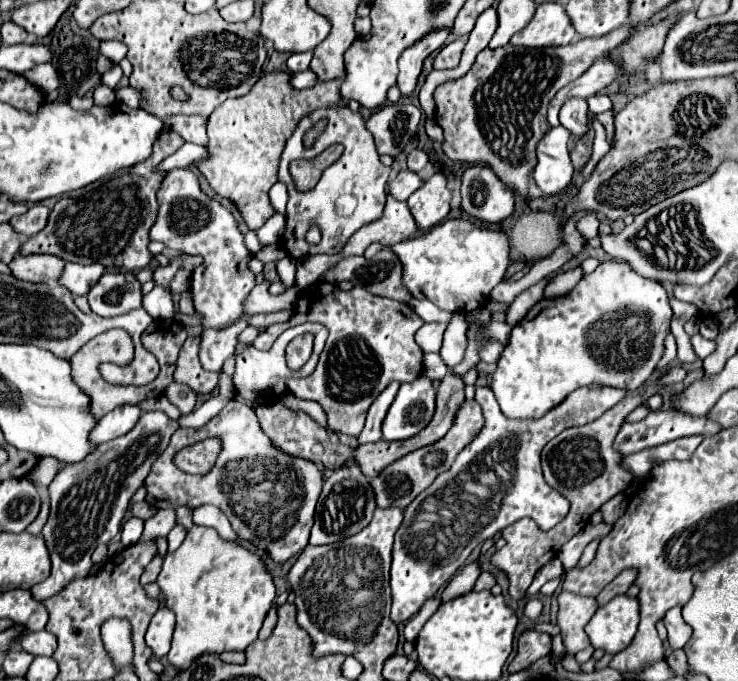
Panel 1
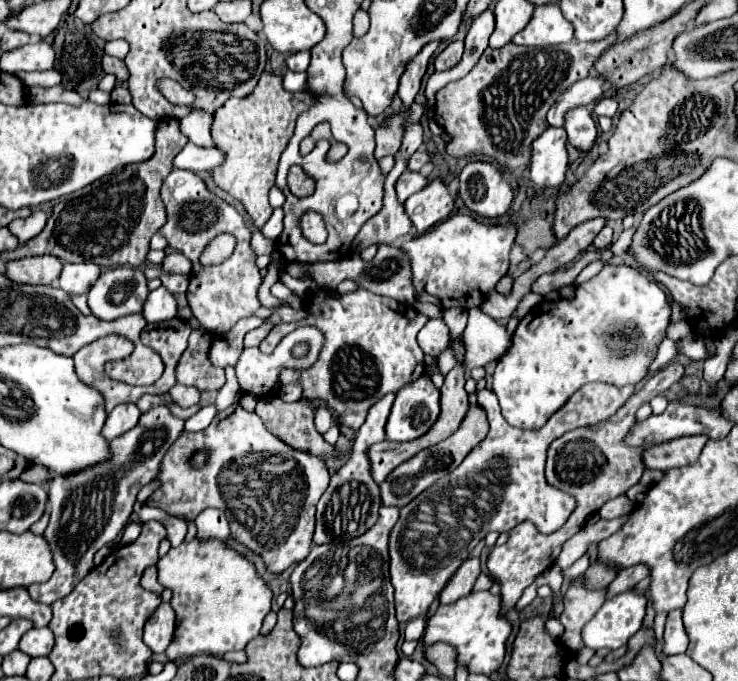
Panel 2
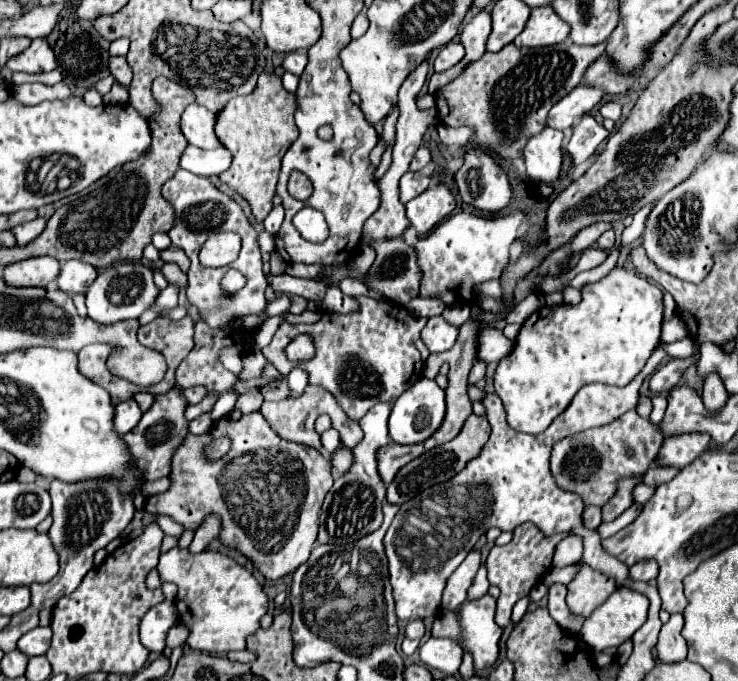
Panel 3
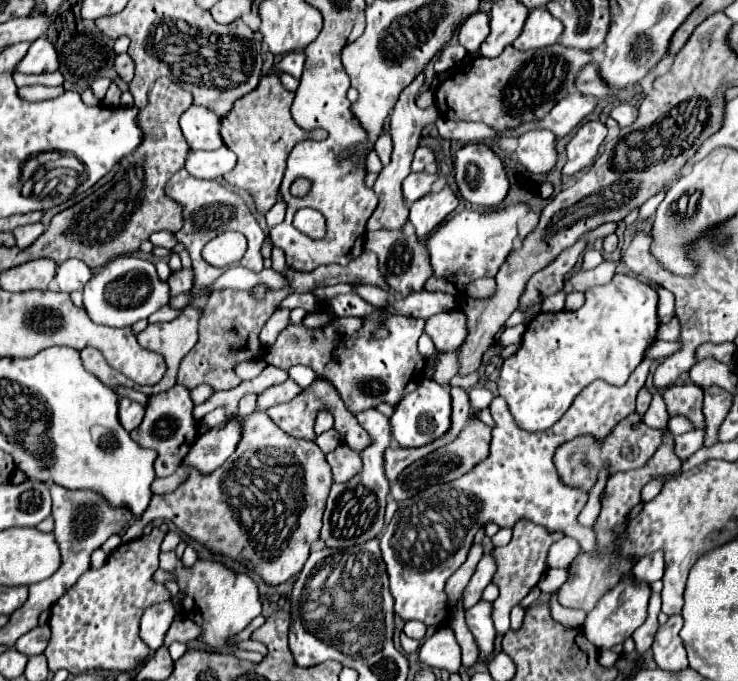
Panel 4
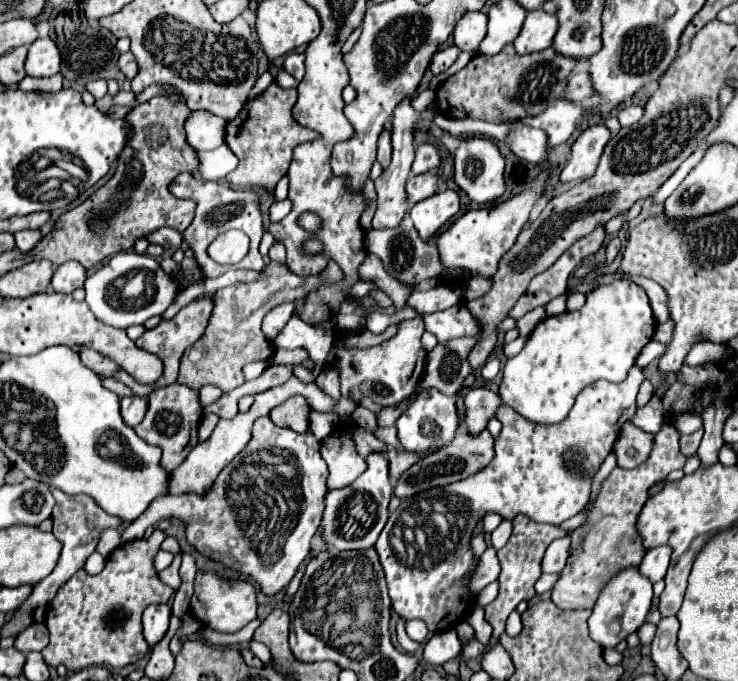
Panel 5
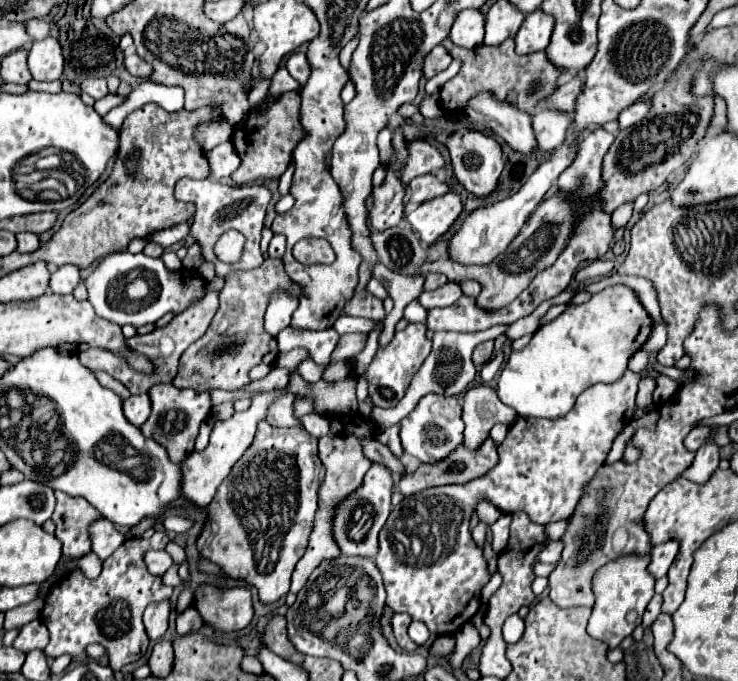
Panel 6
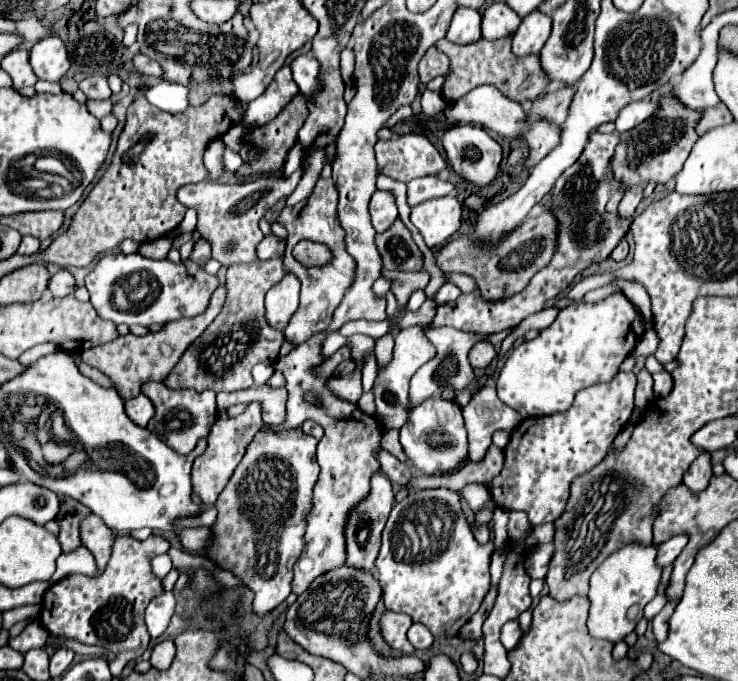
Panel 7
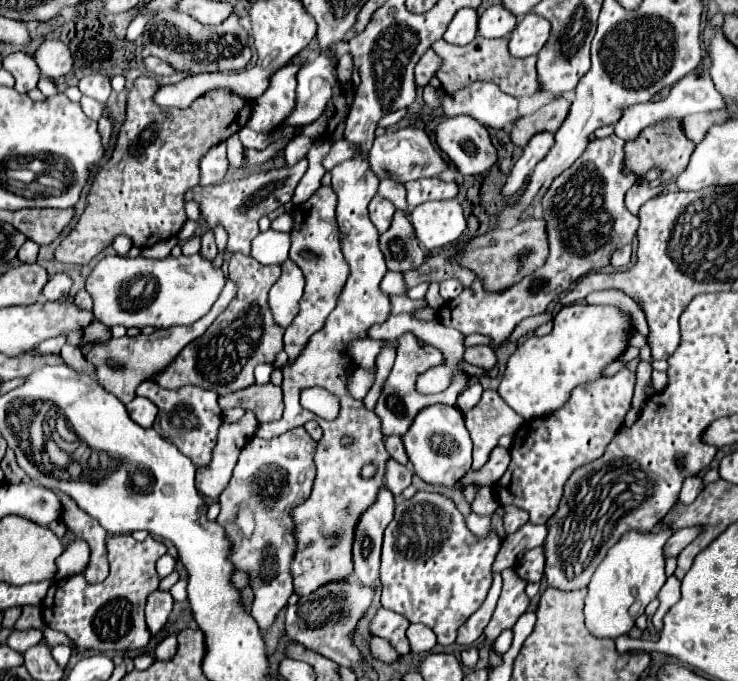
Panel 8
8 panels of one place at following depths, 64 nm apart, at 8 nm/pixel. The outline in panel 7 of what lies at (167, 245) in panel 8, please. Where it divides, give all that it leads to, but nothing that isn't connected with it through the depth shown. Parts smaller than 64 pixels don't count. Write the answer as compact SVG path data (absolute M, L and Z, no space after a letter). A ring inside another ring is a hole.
M162 237L154 241L151 241L150 244L142 244L139 248L139 253L150 259L161 260L167 257L168 252L172 248L173 238Z

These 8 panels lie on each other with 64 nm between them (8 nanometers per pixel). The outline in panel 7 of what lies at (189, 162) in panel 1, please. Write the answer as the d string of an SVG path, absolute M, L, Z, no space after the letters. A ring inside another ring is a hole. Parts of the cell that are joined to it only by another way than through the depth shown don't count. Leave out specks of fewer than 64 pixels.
M226 148L226 152L224 152L224 168L226 168L228 172L236 172L240 166L242 166L240 156L234 154L234 152L230 152L230 150Z

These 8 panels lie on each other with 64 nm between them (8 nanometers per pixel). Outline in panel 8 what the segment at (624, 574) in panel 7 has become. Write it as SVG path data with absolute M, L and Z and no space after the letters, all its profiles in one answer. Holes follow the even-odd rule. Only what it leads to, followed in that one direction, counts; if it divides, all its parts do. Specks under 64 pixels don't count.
M658 524L652 532L626 532L598 564L584 600L584 616L588 630L598 638L618 638L634 628L636 620L646 606L656 598L666 582L664 570L664 544L672 536L670 524ZM639 601L641 608L636 617L629 613L630 606Z

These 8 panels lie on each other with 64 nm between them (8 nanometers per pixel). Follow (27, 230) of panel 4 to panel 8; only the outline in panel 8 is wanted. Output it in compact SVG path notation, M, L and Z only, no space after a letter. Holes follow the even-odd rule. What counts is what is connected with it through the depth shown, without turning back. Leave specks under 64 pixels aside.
M26 240L24 246L18 252L18 260L24 262L24 264L34 264L36 256L38 256L38 244L32 242L32 240Z

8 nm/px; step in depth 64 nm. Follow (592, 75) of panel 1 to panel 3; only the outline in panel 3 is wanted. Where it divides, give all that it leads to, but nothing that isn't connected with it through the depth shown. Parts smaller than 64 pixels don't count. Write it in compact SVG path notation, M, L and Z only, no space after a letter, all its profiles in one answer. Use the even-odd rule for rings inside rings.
M576 86L570 94L566 94L558 104L552 106L548 114L548 126L556 130L568 130L574 126L578 116L588 114L600 100L604 92L600 88L590 88L590 86Z

